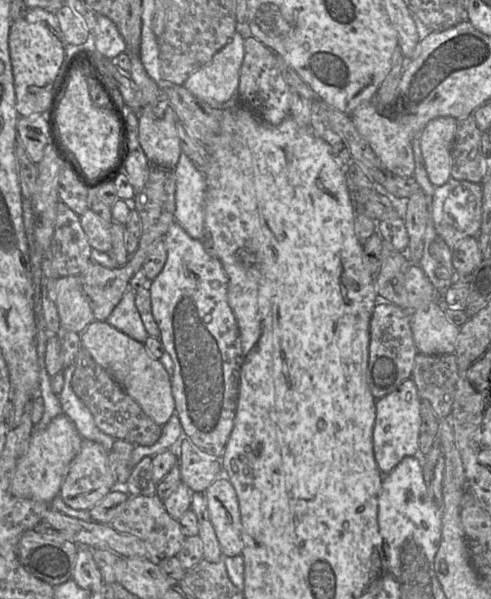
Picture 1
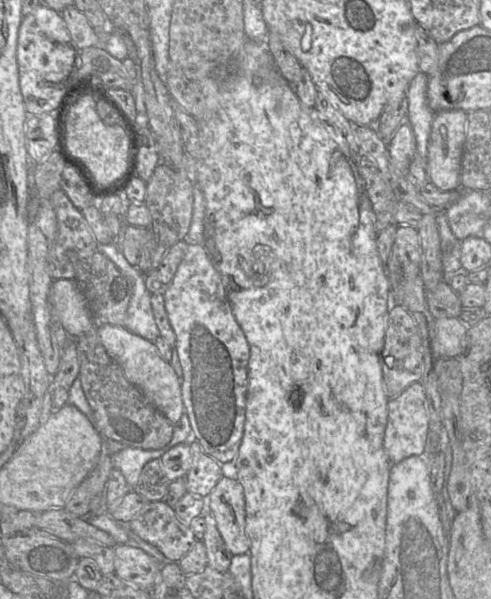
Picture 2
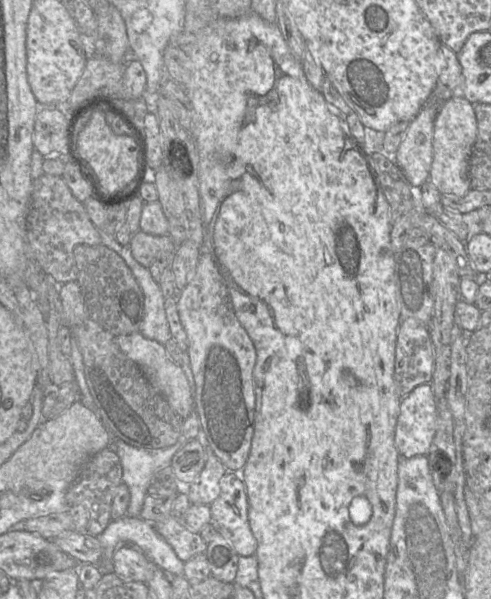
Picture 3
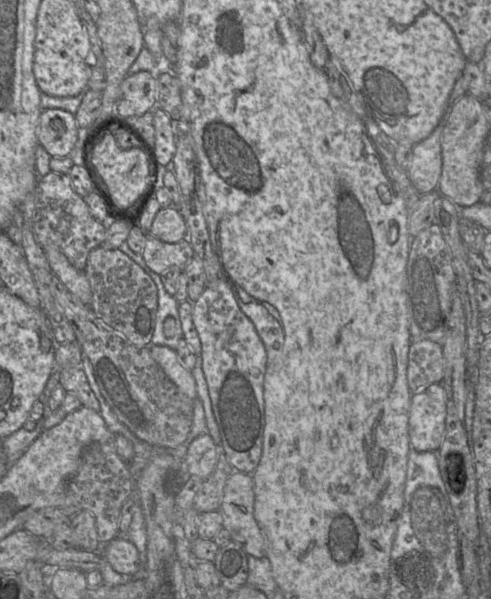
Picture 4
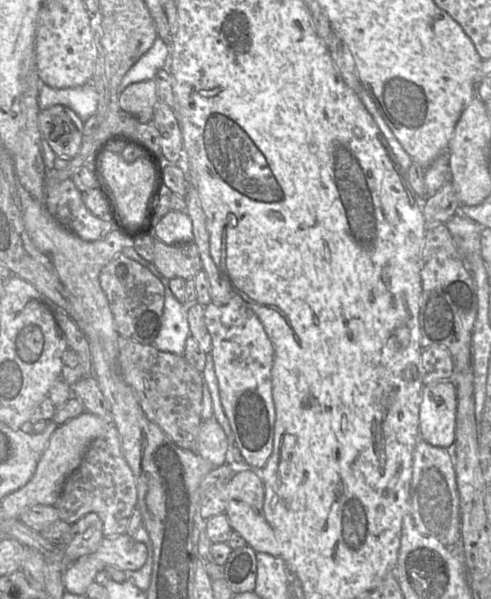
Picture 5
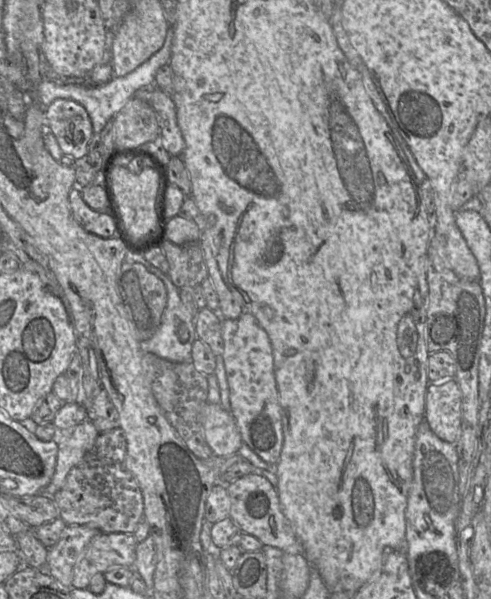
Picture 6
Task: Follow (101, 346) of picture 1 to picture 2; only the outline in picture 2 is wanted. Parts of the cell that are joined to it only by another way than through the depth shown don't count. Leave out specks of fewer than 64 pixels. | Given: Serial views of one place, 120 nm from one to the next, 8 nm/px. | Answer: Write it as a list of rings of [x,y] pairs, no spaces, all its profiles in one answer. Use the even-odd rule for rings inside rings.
[[[97,326],[97,334],[109,356],[122,367],[127,380],[137,386],[148,401],[175,425],[185,413],[181,381],[170,362],[161,358],[155,344],[123,326]]]

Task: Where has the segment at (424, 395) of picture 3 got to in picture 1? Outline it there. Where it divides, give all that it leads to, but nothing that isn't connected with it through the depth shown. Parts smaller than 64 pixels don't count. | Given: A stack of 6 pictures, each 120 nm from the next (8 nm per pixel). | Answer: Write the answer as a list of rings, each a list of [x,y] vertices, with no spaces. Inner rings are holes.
[[[411,378],[404,380],[390,394],[376,400],[373,452],[378,469],[383,475],[391,472],[404,457],[419,454],[420,403],[417,387]]]

